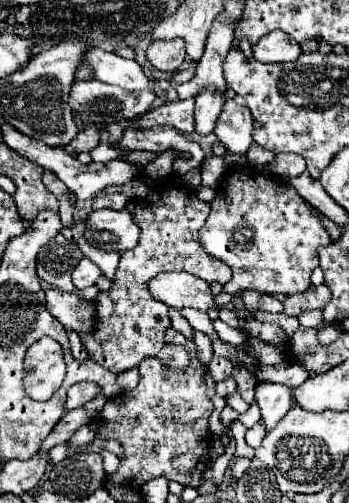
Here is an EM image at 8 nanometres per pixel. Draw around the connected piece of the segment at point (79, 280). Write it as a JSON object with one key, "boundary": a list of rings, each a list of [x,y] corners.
{"boundary":[[[82,258],[78,262],[78,268],[74,268],[74,272],[72,272],[72,282],[76,288],[88,288],[88,286],[96,284],[98,276],[100,276],[100,268],[92,260]]]}

